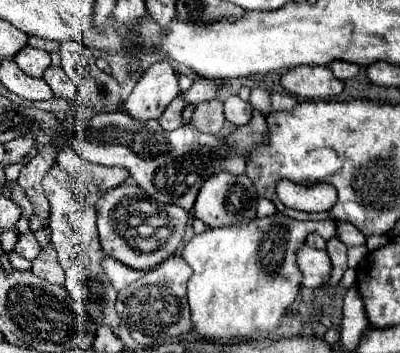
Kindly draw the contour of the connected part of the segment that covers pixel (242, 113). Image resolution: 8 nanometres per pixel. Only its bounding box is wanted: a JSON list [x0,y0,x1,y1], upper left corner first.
[224,96,254,126]

